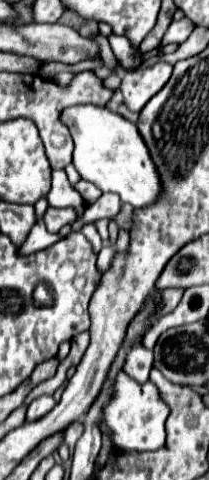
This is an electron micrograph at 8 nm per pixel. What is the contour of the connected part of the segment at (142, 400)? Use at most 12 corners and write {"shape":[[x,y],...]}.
{"shape":[[114,376],[102,420],[114,450],[164,444],[170,406],[148,380]]}

